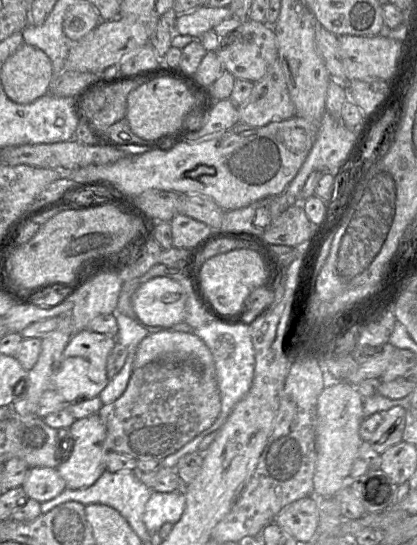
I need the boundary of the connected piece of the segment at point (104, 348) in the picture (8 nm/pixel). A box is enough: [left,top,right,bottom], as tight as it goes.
[52,329,116,404]

